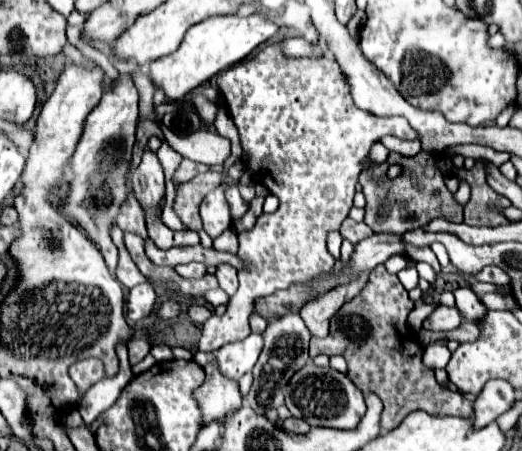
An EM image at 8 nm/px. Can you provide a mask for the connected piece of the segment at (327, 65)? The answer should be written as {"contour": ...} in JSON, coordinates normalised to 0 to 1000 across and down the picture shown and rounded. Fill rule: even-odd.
{"contour":[[[534,95],[508,100],[496,113],[481,118],[481,126],[420,162],[416,197],[427,215],[427,228],[443,264],[454,277],[469,366],[489,392],[485,401],[496,401],[515,419],[515,428],[534,437],[534,463],[527,472],[500,477],[481,512],[458,517],[454,561],[473,579],[473,588],[481,588],[481,596],[466,596],[466,605],[458,610],[458,641],[443,659],[431,698],[408,694],[389,716],[389,743],[377,761],[377,778],[389,783],[416,778],[435,761],[462,756],[479,743],[477,698],[489,690],[492,663],[523,654],[534,641],[550,641],[561,627],[580,627],[596,614],[626,605],[642,583],[642,574],[630,565],[623,548],[626,517],[649,512],[653,494],[665,486],[669,463],[676,459],[680,410],[688,401],[692,379],[722,366],[707,361],[711,326],[738,299],[762,302],[774,310],[801,308],[799,293],[780,277],[780,268],[772,268],[772,259],[718,259],[703,246],[692,246],[672,224],[665,184],[657,180],[657,162],[649,162],[649,144],[642,144],[634,126],[550,126],[542,122],[542,104]]]}

